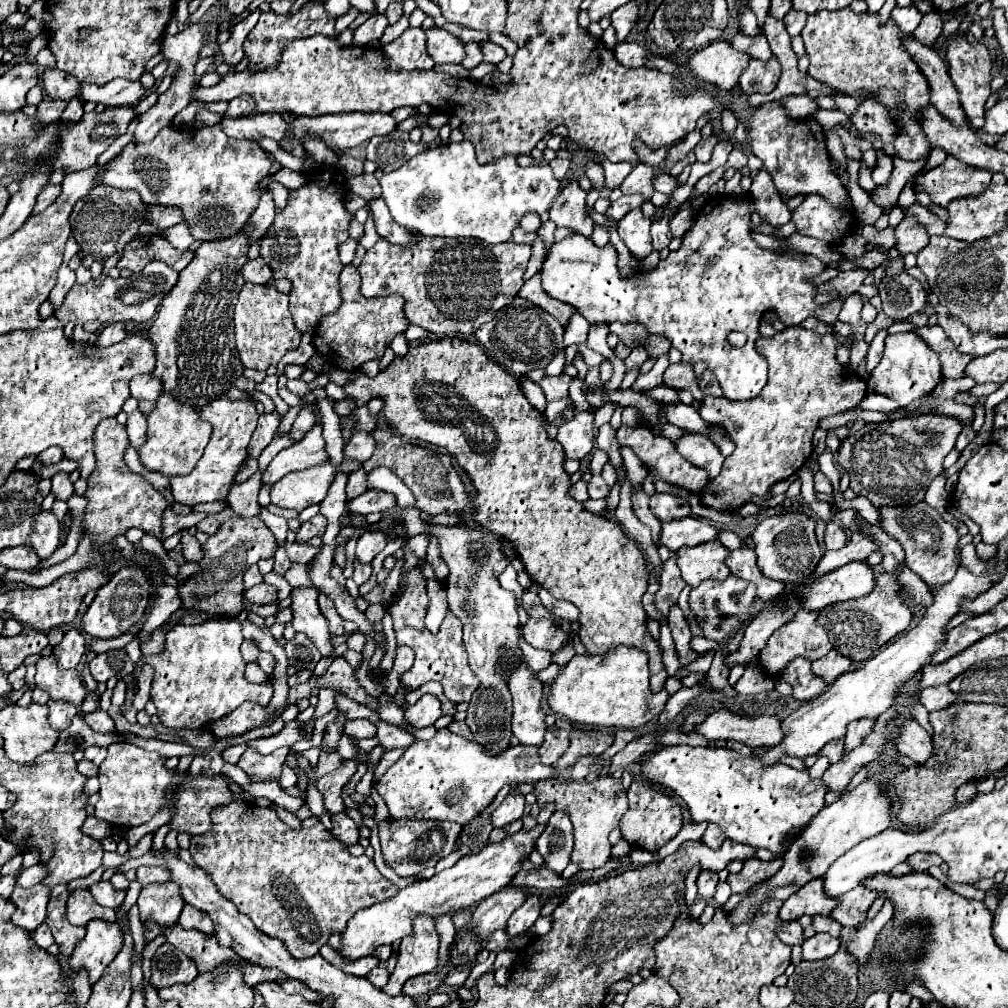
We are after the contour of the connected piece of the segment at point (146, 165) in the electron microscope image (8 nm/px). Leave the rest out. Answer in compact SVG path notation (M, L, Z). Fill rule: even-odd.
M219 124L211 128L195 128L191 130L177 130L173 126L163 128L153 142L147 144L127 144L125 150L117 156L113 164L107 164L105 174L101 176L99 184L107 184L121 190L135 190L145 204L159 204L159 206L175 206L183 212L183 220L187 222L193 240L211 242L231 238L239 234L249 216L255 212L261 194L265 188L259 188L261 180L269 174L271 160L267 152L251 142L251 140L233 140L225 136Z

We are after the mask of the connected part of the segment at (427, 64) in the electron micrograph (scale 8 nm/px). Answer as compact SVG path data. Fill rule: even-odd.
M407 28L403 36L383 46L381 52L389 58L391 70L429 70L435 66L425 50L425 32L421 28Z

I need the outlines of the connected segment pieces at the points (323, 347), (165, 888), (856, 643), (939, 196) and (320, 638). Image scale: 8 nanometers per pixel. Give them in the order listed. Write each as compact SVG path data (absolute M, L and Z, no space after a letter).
M343 266L339 276L339 292L341 306L333 314L325 314L313 332L315 350L335 368L343 368L347 372L359 370L359 366L373 358L383 358L385 348L397 334L403 334L409 326L409 320L403 312L401 296L387 298L365 298L359 290L359 270L355 266Z
M165 882L145 886L139 894L137 906L141 920L155 920L161 926L169 926L177 922L185 902L177 886L173 886L173 882Z
M877 572L875 574L875 590L863 598L839 602L827 606L819 612L819 624L829 632L829 638L841 656L847 656L855 662L869 660L873 654L885 646L891 638L903 634L911 624L911 608L901 598L901 584L891 578L891 574Z
M947 156L941 166L915 176L915 190L927 192L935 204L945 208L955 198L979 196L985 186L989 186L991 176L993 174L989 170L977 170L953 156Z
M293 588L291 598L291 610L293 610L293 628L295 632L305 632L309 640L317 646L323 658L333 656L333 644L331 644L331 634L325 616L321 614L317 606L317 596L319 592L313 588Z

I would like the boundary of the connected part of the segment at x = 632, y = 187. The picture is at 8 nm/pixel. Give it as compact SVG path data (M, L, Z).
M637 164L633 172L623 180L619 186L623 194L641 194L643 200L649 200L653 196L653 176L659 168L657 166L647 166L647 164Z

